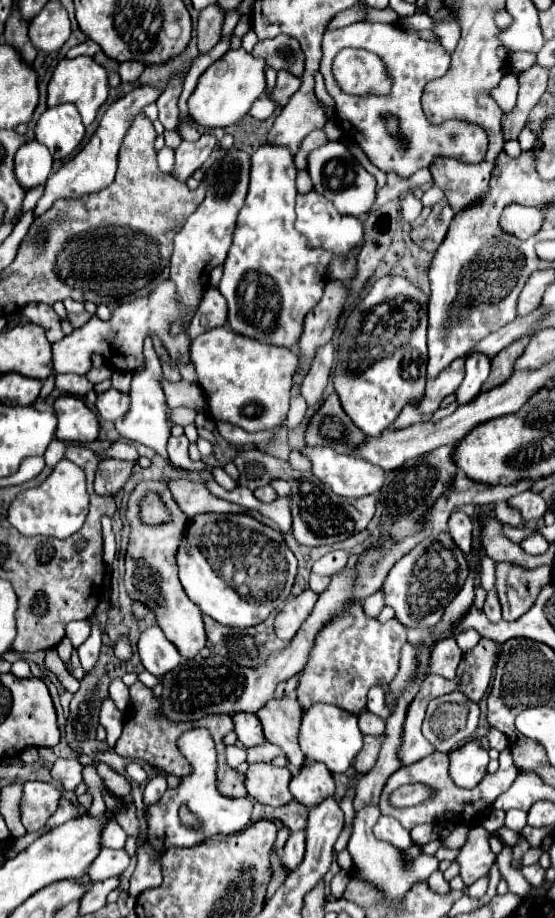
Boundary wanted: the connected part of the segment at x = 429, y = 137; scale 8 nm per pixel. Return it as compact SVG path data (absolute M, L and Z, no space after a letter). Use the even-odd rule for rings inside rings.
M355 22L325 34L319 70L325 78L325 88L335 102L335 114L341 130L385 174L393 172L401 178L409 178L413 172L433 164L437 158L455 158L465 164L483 162L489 138L479 124L465 120L445 120L443 124L431 124L423 114L421 94L425 84L449 70L449 54L443 50L443 46L439 46L439 42L423 40L415 32L405 32L399 24ZM345 46L363 46L369 48L369 52L381 56L387 72L393 76L393 86L387 94L351 96L339 88L333 78L331 64L337 52Z

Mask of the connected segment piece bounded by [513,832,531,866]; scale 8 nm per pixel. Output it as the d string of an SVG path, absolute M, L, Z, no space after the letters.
M519 832L519 842L513 846L513 866L517 866L519 864L519 860L521 860L521 856L529 850L531 846L529 846L529 842L525 840L525 836Z

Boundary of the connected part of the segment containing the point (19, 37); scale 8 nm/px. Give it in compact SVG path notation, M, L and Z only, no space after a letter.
M17 6L13 8L13 12L11 12L11 16L9 16L7 24L5 24L3 40L5 40L7 44L15 46L15 48L21 52L21 56L23 56L29 64L33 64L37 50L35 50L35 46L33 46L31 40L29 40L29 22L23 20L23 16L21 16L21 12L19 12Z

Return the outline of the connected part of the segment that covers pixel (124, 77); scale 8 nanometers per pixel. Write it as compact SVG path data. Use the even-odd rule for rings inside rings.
M121 62L121 66L119 66L119 76L121 76L121 82L135 82L139 76L141 76L141 72L143 72L143 64L141 62Z

